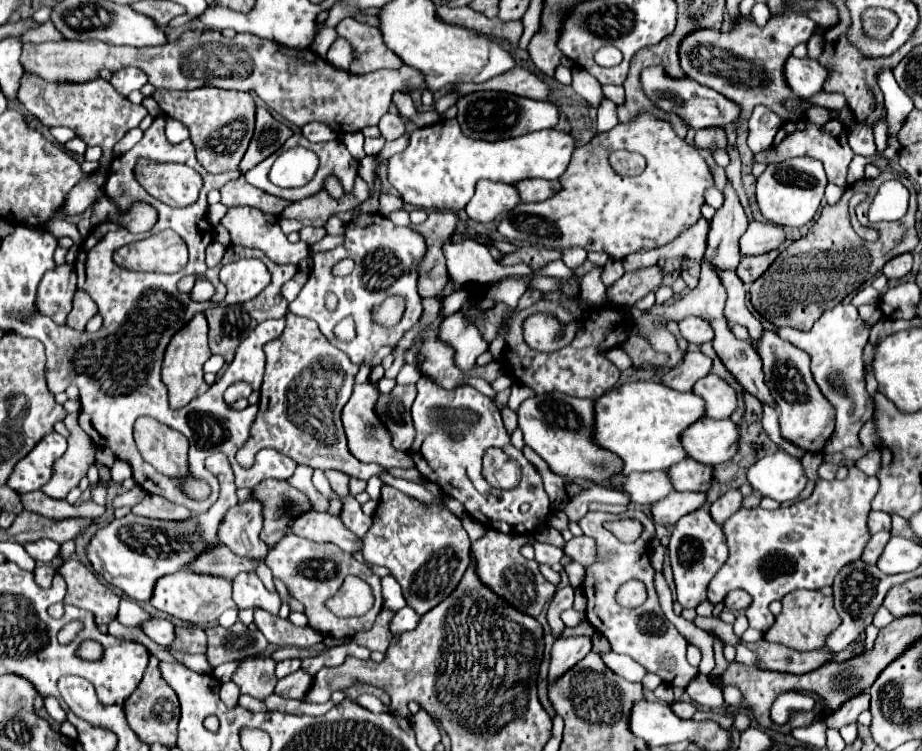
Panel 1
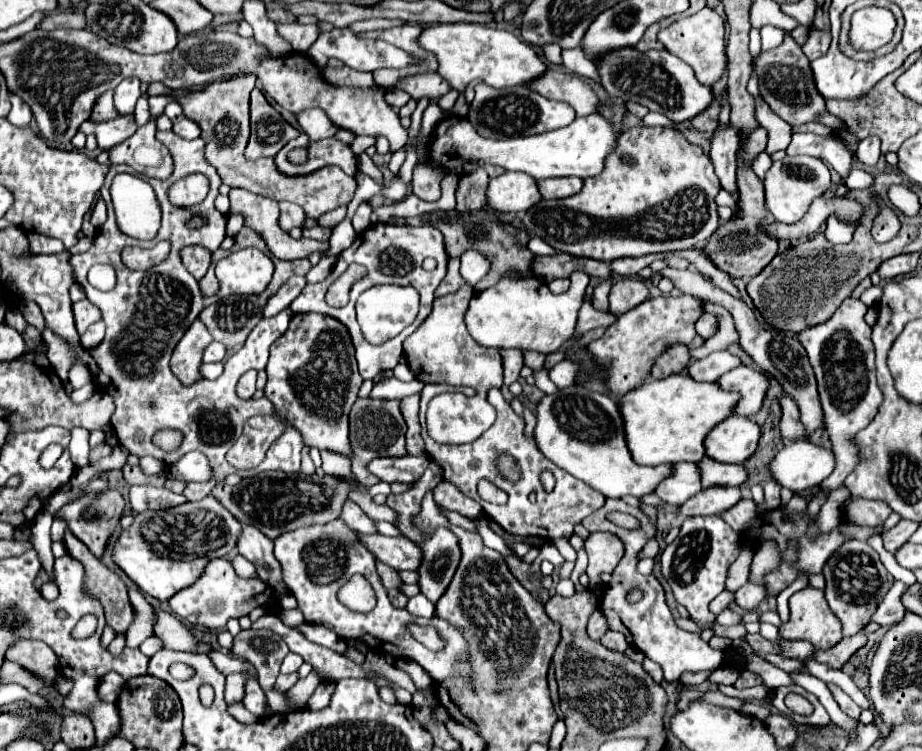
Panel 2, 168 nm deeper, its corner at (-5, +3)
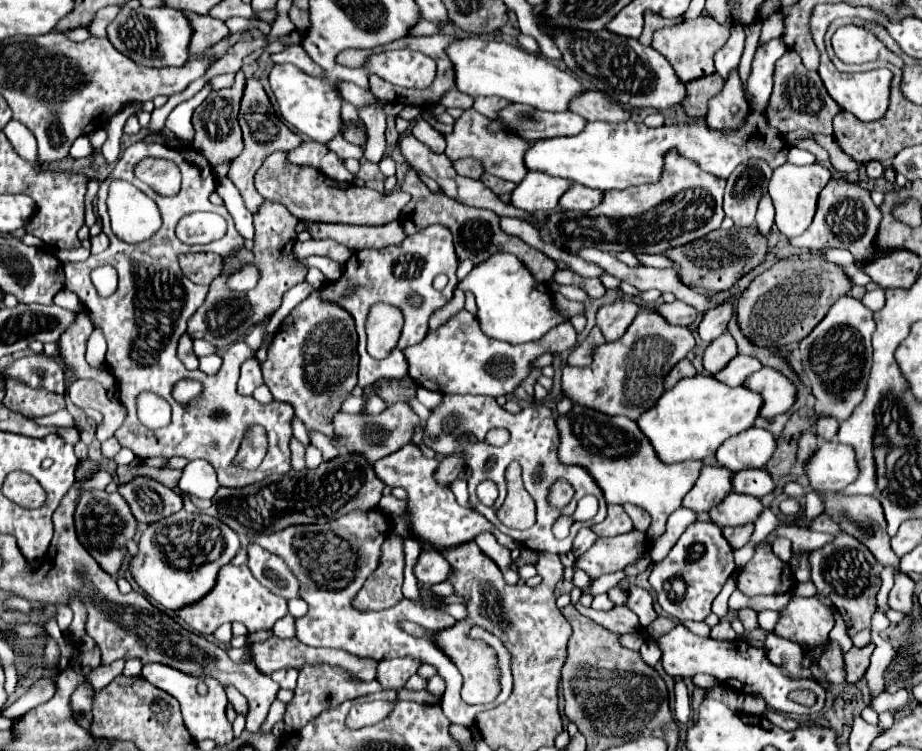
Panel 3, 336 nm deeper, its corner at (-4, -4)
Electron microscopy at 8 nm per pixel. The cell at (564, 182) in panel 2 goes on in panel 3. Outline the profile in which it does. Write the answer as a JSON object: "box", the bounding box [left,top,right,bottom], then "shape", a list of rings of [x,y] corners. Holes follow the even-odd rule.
{"box":[560,185,604,211],"shape":[[[572,185],[572,189],[568,193],[564,193],[564,197],[560,199],[560,207],[562,209],[578,209],[578,211],[590,211],[594,209],[598,203],[602,203],[604,199],[604,191],[600,189],[590,189],[584,185]]]}

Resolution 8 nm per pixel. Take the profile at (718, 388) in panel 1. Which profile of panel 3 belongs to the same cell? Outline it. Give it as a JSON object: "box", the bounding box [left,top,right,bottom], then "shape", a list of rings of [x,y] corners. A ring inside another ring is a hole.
{"box":[744,367,796,419],"shape":[[[764,367],[752,373],[744,385],[748,385],[748,389],[756,389],[756,393],[764,397],[764,409],[760,415],[766,419],[786,413],[796,403],[796,385],[774,367]]]}

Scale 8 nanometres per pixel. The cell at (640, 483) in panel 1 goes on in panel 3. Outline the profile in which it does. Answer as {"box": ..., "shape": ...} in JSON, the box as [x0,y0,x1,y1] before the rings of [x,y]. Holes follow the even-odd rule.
{"box":[682,465,732,513],"shape":[[[704,465],[696,485],[692,487],[692,491],[688,491],[682,505],[694,509],[696,513],[700,511],[708,513],[712,507],[720,505],[720,501],[724,501],[730,493],[732,493],[732,471],[726,467]]]}

